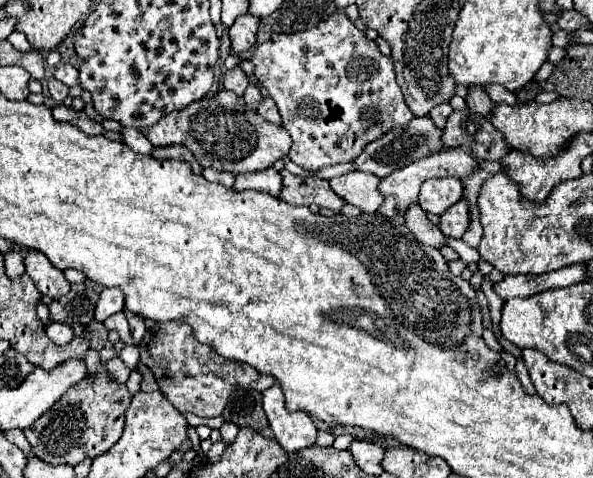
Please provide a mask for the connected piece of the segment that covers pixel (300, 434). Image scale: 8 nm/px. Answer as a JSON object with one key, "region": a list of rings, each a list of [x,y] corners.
{"region":[[[278,384],[262,392],[262,406],[278,444],[286,452],[298,452],[316,442],[318,428],[306,412],[288,412]]]}

